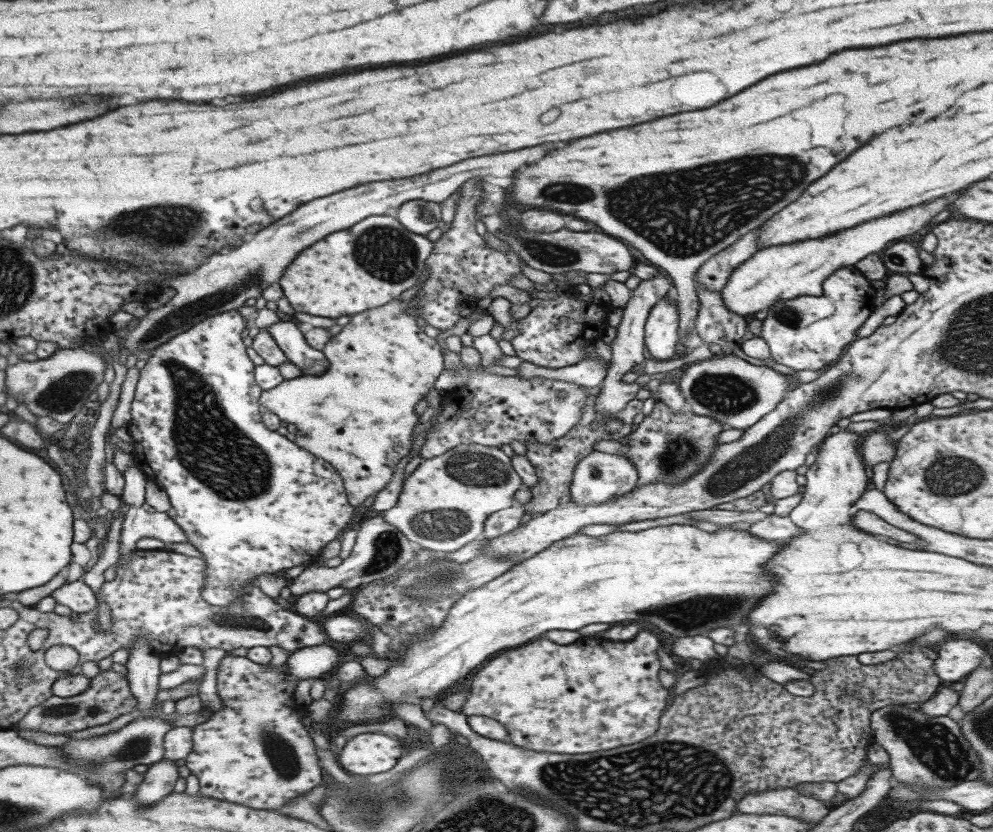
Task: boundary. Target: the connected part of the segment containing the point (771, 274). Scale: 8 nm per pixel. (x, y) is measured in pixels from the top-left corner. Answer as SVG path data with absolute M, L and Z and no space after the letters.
M952 192L920 206L906 208L884 218L868 220L864 224L834 232L824 238L762 248L732 271L728 282L719 290L722 302L730 312L750 319L756 312L766 310L780 300L792 300L804 295L821 296L822 285L832 272L840 268L852 267L866 256L882 248L885 249L890 242L897 243L905 236L918 232L931 222L933 216L944 209L950 210L958 195L962 195L962 192Z

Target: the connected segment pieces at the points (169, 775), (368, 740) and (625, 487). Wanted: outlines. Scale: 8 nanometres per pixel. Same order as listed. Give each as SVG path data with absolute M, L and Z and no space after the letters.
M164 757L151 764L144 773L144 779L136 789L136 800L140 804L154 804L162 800L166 794L174 791L174 784L178 778L176 761Z
M358 734L344 746L338 760L350 774L368 776L386 772L398 762L402 754L400 742L404 740L394 740L386 734Z
M594 451L588 454L574 469L572 477L571 500L572 504L589 505L610 502L620 495L625 495L637 487L638 469L622 454L606 454L606 452Z

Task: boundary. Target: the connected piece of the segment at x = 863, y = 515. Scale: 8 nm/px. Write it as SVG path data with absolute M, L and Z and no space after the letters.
M859 510L851 520L853 520L853 524L859 530L870 533L871 535L877 535L884 539L890 537L897 541L900 540L900 542L916 542L916 544L920 544L920 546L926 548L926 541L920 539L918 535L892 526L888 522L885 522L883 518L878 517L878 515L870 511Z

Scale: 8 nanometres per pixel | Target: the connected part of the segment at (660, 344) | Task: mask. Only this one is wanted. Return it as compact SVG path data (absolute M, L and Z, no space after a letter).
M667 296L660 298L650 310L645 324L645 347L650 356L656 360L672 360L676 358L676 339L678 339L678 306L677 302L670 302Z

